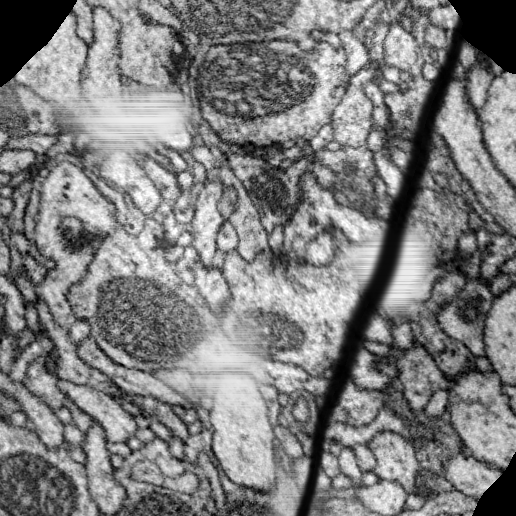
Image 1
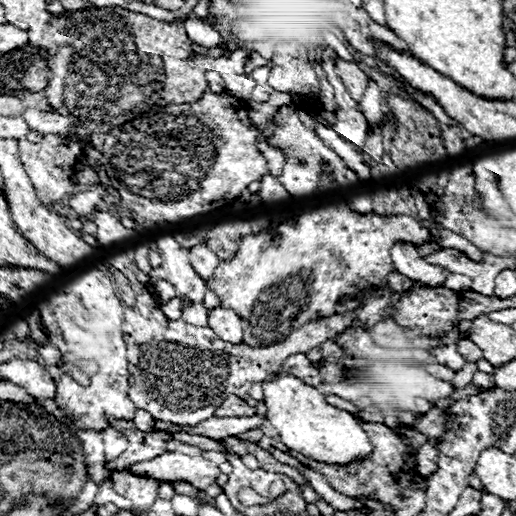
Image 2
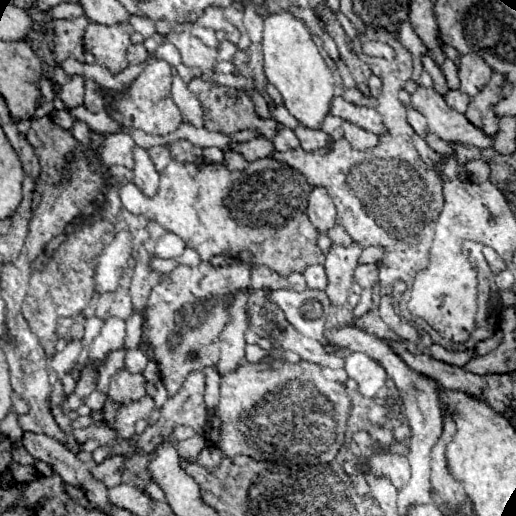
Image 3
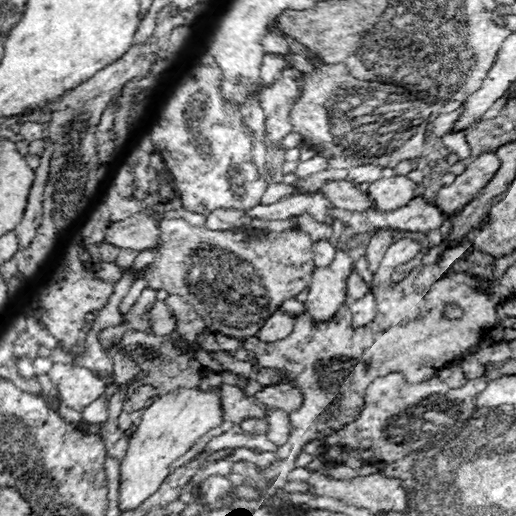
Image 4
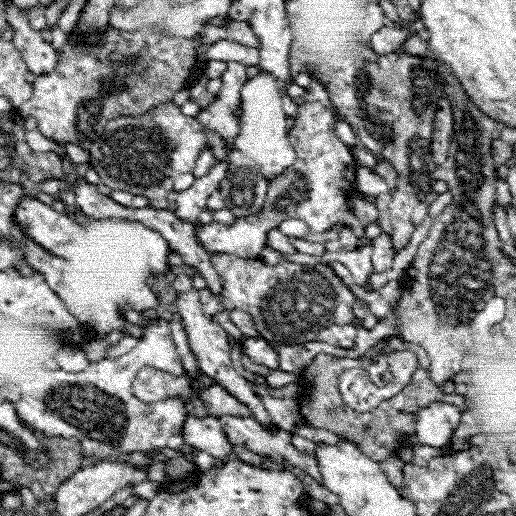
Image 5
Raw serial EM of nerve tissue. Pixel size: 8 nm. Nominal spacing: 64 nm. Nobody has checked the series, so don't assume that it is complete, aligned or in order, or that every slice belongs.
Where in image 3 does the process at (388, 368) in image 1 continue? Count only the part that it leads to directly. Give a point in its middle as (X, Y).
(146, 176)

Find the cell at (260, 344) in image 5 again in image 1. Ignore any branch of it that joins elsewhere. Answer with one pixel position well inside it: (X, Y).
(209, 282)

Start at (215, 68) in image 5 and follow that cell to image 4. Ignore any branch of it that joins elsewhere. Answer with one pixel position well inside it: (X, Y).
(275, 45)

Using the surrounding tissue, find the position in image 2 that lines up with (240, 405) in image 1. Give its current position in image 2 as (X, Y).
(284, 393)

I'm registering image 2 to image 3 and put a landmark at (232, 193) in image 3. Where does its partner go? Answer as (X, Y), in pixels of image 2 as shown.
(315, 285)

